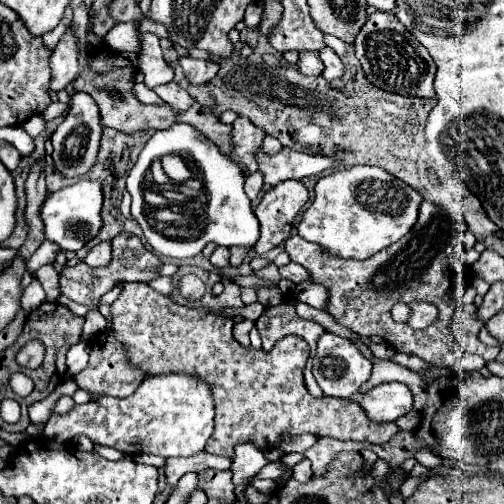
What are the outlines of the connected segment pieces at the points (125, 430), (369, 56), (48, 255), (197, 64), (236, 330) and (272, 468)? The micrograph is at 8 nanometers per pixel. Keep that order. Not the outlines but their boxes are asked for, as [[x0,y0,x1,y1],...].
[[44,374,214,458],[354,10,436,98],[28,240,60,272],[178,58,218,86],[233,319,255,347],[250,462,284,484]]

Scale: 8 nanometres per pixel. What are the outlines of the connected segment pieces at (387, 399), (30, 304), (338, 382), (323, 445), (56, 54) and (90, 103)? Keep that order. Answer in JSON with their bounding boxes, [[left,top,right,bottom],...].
[[352,382,412,422],[20,274,46,312],[314,332,372,398],[304,438,368,476],[50,24,80,92],[50,92,102,178]]

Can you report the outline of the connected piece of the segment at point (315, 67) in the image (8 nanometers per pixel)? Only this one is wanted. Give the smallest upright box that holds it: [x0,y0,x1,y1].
[298,52,324,76]

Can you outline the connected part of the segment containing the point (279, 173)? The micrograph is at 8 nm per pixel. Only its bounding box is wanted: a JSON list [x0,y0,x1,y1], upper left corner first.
[256,148,338,186]

